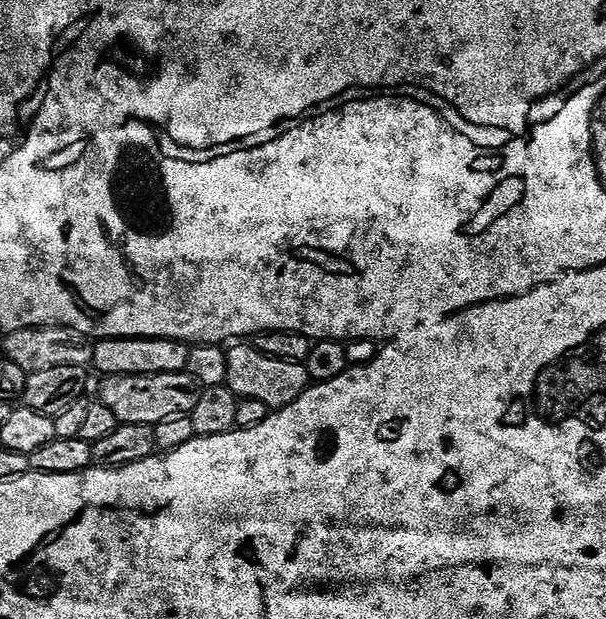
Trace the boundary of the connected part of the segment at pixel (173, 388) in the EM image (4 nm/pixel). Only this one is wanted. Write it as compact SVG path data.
M187 371L166 374L126 374L106 376L99 381L99 403L108 407L120 424L151 424L155 426L171 416L187 416L198 406L201 394L199 382Z

